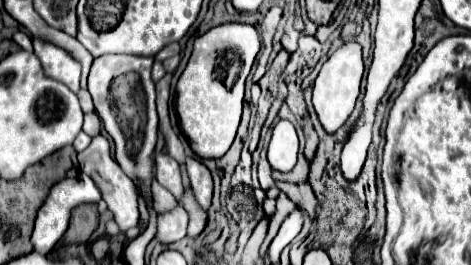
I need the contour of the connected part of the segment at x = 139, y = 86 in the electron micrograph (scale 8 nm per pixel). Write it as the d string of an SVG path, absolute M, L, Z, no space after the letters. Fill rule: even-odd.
M108 54L94 60L94 108L102 120L104 130L112 136L116 144L116 162L124 170L124 174L142 188L142 198L148 202L150 232L156 232L158 212L152 208L152 190L150 184L154 180L154 148L158 140L158 114L156 114L156 92L154 82L150 78L152 58L146 56L124 56L124 54Z

